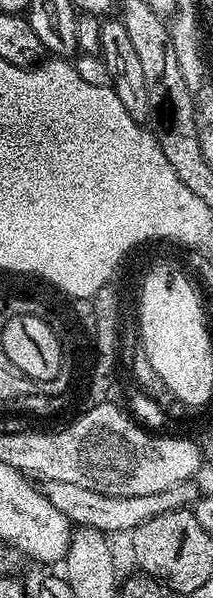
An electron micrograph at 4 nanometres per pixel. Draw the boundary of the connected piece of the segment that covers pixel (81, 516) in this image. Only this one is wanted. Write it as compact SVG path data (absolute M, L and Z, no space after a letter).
M48 480L45 484L45 491L49 502L53 502L53 506L57 506L57 510L61 510L72 525L95 528L104 534L112 534L111 532L127 534L149 518L172 512L174 508L190 505L197 496L193 485L194 483L191 482L178 484L176 488L169 488L159 496L110 496L101 494L97 490L89 490L85 486L77 486L77 482Z

